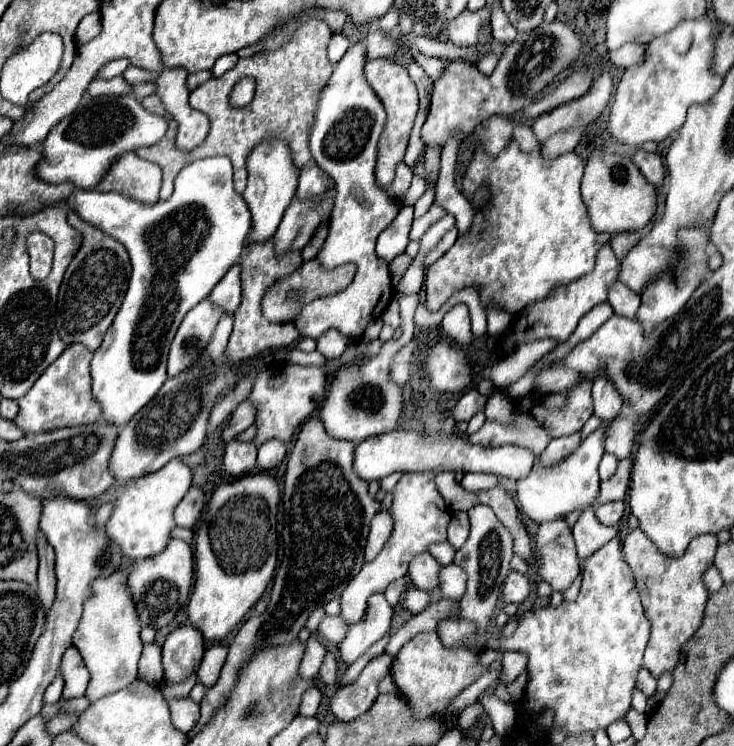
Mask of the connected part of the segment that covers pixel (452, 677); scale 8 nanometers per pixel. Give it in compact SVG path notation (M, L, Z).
M436 632L416 634L408 640L392 664L392 676L396 680L398 690L408 698L410 710L418 718L430 716L446 716L446 706L450 700L468 688L478 676L482 676L486 668L478 664L478 654L468 648L444 648Z

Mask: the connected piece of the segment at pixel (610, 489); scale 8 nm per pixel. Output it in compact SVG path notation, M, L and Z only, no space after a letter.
M620 460L618 462L618 470L616 474L600 484L600 494L596 496L596 506L604 504L604 502L614 502L614 500L622 500L628 488L628 480L630 480L630 468L632 462L630 460Z

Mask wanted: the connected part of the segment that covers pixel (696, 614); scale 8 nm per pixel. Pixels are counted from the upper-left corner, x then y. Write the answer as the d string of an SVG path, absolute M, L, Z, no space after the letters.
M640 528L632 530L622 542L624 560L634 574L644 614L650 620L650 640L644 652L644 666L652 672L654 678L660 678L664 672L672 672L676 668L680 648L700 628L708 600L708 590L704 586L702 576L704 570L712 566L716 548L718 548L716 536L704 534L690 542L682 558L670 558L662 554Z

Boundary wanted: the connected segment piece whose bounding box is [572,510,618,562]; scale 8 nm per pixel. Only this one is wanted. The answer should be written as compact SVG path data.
M584 510L578 522L572 526L572 534L576 542L578 560L584 562L586 558L590 558L590 554L600 550L600 546L604 546L618 534L618 526L604 526L596 520L594 510Z

